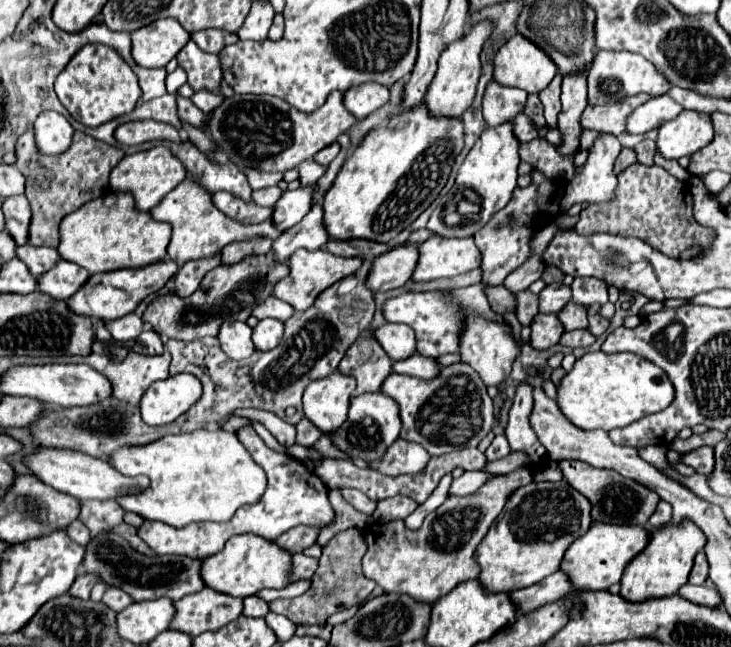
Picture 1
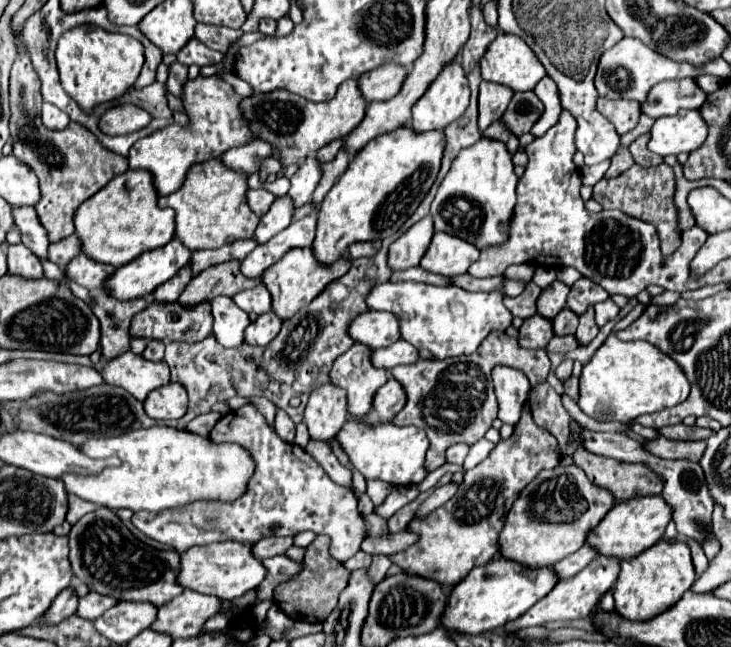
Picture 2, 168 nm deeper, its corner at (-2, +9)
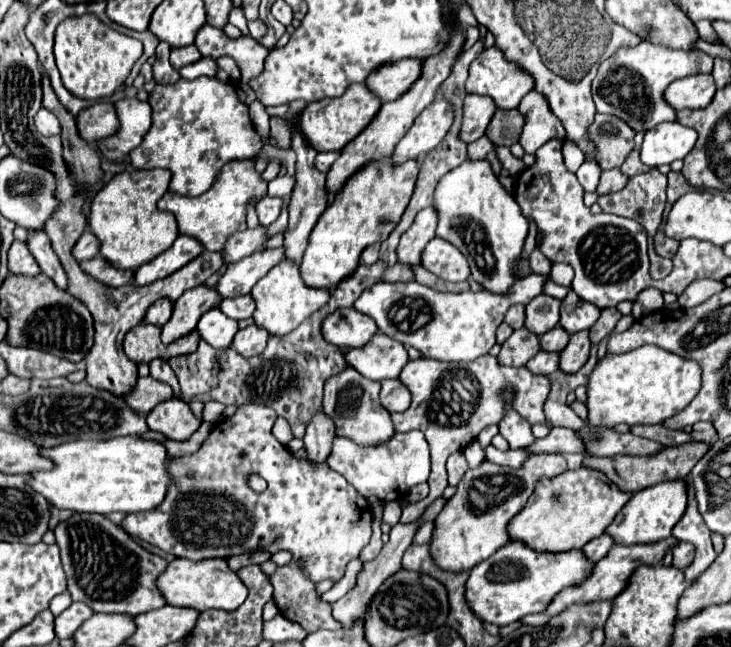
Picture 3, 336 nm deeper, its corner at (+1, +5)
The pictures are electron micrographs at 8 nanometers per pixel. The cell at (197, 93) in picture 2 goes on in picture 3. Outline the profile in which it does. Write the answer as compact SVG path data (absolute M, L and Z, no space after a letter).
M198 77L194 81L180 79L174 85L156 85L156 89L150 93L148 99L152 107L152 117L154 123L150 131L144 135L144 141L130 151L130 165L134 169L168 169L172 171L172 181L168 185L168 191L186 195L186 197L196 197L202 195L204 191L210 189L210 185L216 179L216 173L220 171L222 165L230 161L242 161L242 159L252 159L260 153L262 149L262 139L256 133L250 117L248 117L248 107L238 101L234 85L230 83L220 83L212 77Z

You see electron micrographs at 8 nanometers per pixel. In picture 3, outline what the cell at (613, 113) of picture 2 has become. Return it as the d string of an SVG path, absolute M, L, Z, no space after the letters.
M596 113L592 123L592 139L598 147L598 161L602 169L620 167L626 155L634 149L636 131L614 115Z

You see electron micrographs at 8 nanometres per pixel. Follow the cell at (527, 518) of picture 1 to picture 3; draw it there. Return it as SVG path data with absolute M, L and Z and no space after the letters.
M580 467L576 471L564 471L552 479L538 481L526 507L518 515L514 515L512 521L508 523L508 535L510 541L522 541L536 553L564 553L572 549L582 549L590 539L600 537L604 533L604 529L614 521L616 513L626 505L628 499L630 493L620 493L620 489L616 489L616 485L612 485L600 471L588 467Z

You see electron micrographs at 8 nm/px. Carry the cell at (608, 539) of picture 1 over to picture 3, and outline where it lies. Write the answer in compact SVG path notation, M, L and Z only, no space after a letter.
M666 481L652 489L642 489L640 493L634 493L630 501L622 507L622 511L606 529L606 535L610 535L618 545L646 545L646 543L662 541L672 535L672 527L684 515L686 501L688 501L688 493L684 481L674 481L674 483Z

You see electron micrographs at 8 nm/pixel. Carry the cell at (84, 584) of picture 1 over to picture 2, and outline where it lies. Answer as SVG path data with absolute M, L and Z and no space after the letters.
M65 589L53 603L47 613L39 619L39 625L55 625L67 619L67 615L73 615L77 609L77 595L71 589Z

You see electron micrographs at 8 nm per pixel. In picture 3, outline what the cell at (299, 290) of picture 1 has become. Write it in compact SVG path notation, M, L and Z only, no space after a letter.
M284 259L278 265L274 265L252 287L252 297L256 301L256 311L254 311L256 325L262 325L264 329L268 329L270 335L284 335L284 333L290 333L296 325L300 325L300 321L310 317L314 311L324 307L330 299L330 291L308 287L300 277L300 267L294 261Z

